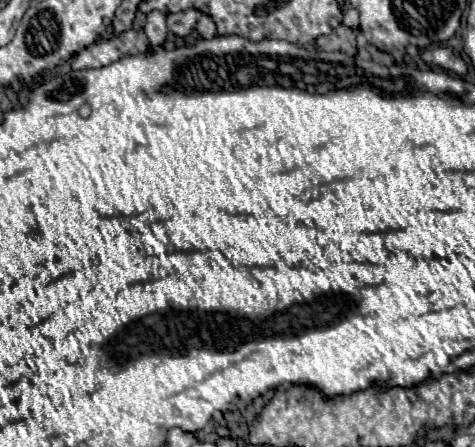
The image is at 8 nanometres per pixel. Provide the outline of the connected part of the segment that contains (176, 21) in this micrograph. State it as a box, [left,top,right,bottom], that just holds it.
[166,10,200,38]

